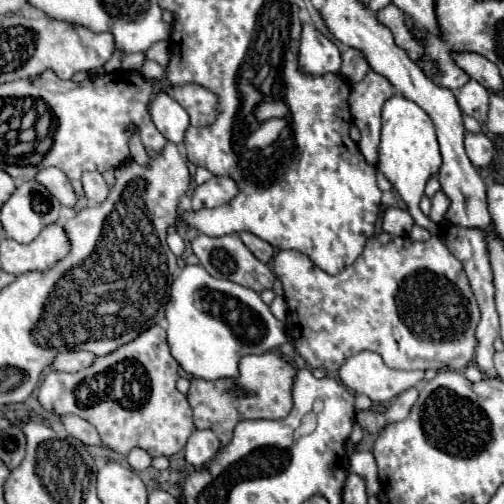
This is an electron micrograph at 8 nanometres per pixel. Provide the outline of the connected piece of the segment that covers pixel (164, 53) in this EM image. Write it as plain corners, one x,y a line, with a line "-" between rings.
160,41
160,43
154,43
148,51
146,51
146,59
154,59
158,61
160,65
166,65
168,59
170,59
170,49
168,49
168,41

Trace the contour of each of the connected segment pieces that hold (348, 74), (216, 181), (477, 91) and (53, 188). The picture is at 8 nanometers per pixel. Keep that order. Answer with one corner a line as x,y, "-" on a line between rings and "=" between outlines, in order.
348,47
342,53
342,69
340,75
348,81
348,83
358,83
368,71
368,61
364,59
364,55
360,55
360,51
=
212,177
204,185
196,187
192,195
192,209
220,207
238,195
238,185
230,177
=
470,79
458,93
458,105
462,113
474,117
478,123
486,123
488,119
488,89
478,81
=
56,167
42,169
36,175
36,181
42,183
62,205
76,207
76,193
74,193
72,185
68,183
68,177
60,169
56,169

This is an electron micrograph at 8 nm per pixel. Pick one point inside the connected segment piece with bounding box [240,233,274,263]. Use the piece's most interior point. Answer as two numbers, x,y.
264,251

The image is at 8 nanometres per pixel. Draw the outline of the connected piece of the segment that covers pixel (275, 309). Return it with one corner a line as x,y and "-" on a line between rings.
276,297
276,299
272,301
270,309
272,309
272,313
274,313
274,317
276,317
276,319
286,321
286,315
288,315
288,305
286,305
286,299
284,299
284,297

